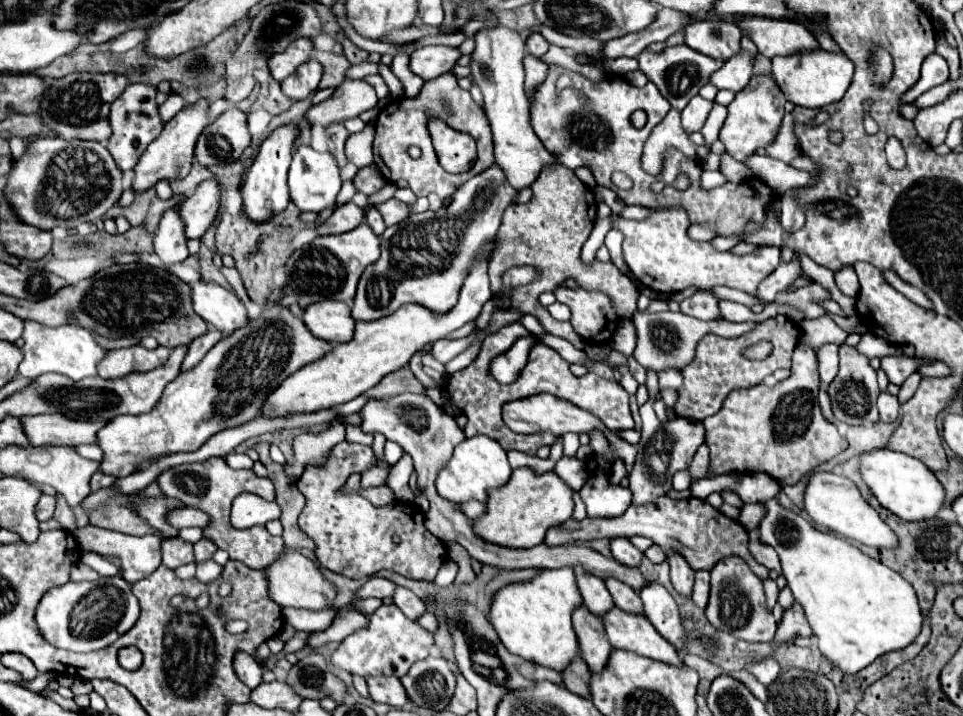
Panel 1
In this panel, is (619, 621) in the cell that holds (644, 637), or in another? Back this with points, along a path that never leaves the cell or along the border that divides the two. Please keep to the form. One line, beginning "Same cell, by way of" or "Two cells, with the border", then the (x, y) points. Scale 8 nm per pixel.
Same cell, by way of (629, 635)

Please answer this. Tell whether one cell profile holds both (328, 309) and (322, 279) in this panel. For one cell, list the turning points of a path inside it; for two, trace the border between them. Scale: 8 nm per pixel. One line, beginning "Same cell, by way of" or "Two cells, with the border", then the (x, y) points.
Two cells, with the border (304, 311), (310, 305), (316, 304), (317, 302), (323, 301), (324, 299), (338, 300), (339, 302), (346, 302), (348, 304), (351, 304)

